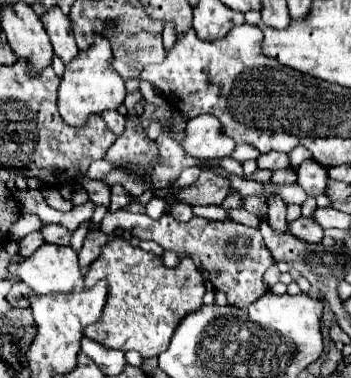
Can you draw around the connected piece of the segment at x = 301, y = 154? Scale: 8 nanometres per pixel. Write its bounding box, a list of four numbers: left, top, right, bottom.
[289,145,311,167]

